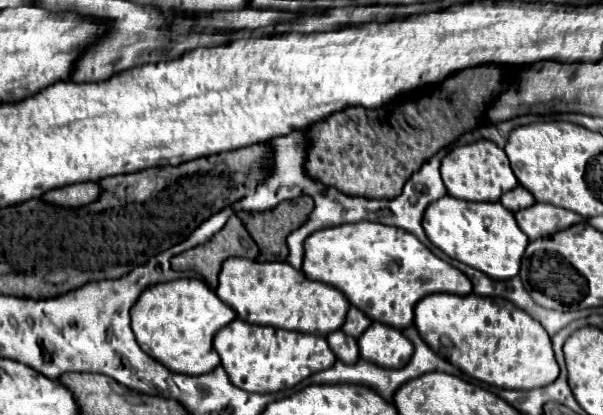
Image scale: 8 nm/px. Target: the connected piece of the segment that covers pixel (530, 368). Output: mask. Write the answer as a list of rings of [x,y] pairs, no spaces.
[[[434,293],[416,305],[414,325],[442,359],[470,377],[502,389],[546,387],[560,373],[546,329],[526,311],[500,297]]]

